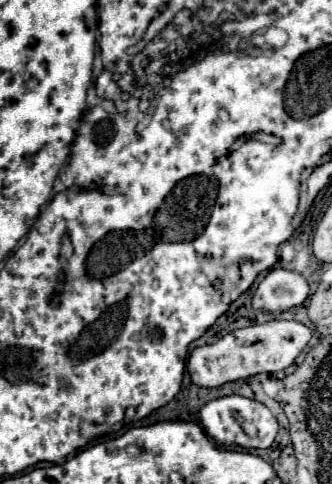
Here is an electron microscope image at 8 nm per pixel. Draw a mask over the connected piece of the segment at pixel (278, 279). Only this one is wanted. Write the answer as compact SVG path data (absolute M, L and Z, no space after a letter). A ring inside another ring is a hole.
M272 269L254 295L254 307L264 313L280 313L302 305L308 293L310 287L302 275Z

